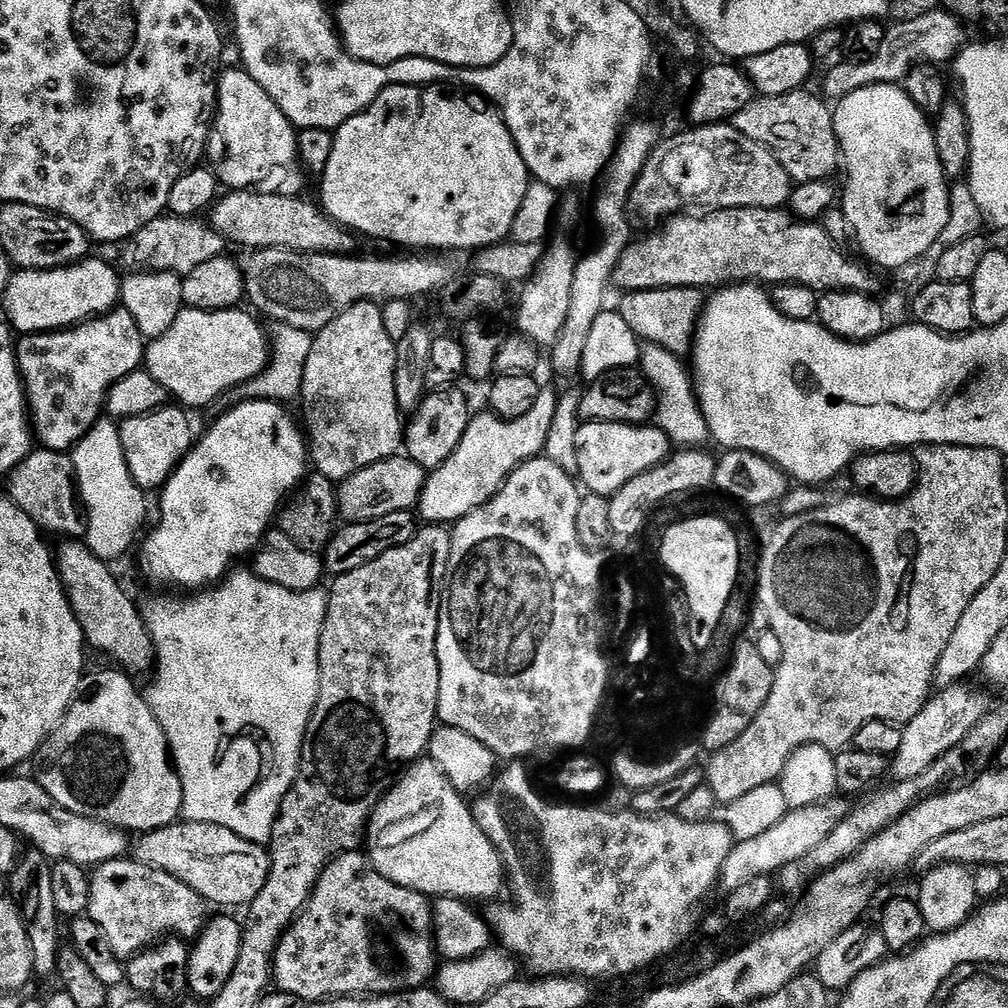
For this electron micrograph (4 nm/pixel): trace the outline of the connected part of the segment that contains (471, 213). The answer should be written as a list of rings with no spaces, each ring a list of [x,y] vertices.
[[[392,84],[363,112],[351,118],[335,129],[332,141],[334,150],[330,150],[330,162],[326,162],[326,170],[319,177],[320,197],[318,203],[335,224],[349,233],[361,232],[372,240],[385,240],[388,244],[401,244],[404,250],[432,250],[428,248],[472,248],[479,250],[489,248],[491,244],[503,244],[512,235],[514,217],[518,215],[518,206],[522,206],[522,198],[526,198],[526,190],[530,183],[528,167],[522,162],[522,154],[500,117],[496,105],[485,100],[483,96],[468,90],[465,96],[460,92],[451,92],[445,86],[417,86],[414,84]]]

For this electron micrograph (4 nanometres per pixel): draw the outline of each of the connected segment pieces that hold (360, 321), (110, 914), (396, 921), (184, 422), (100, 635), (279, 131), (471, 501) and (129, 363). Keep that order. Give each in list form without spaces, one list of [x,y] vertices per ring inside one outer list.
[[[371,300],[350,306],[338,314],[330,326],[315,333],[310,358],[306,358],[299,399],[304,400],[303,423],[306,425],[310,464],[315,471],[333,482],[350,478],[350,474],[358,474],[358,470],[366,470],[366,466],[374,466],[374,462],[382,462],[397,455],[404,443],[406,424],[402,419],[398,398],[394,398],[396,341],[386,334],[383,313],[383,307]]]
[[[121,858],[99,865],[90,879],[92,885],[86,915],[102,926],[102,934],[106,934],[110,946],[121,958],[133,958],[171,936],[195,938],[210,916],[209,905],[190,890],[186,882],[178,882],[178,878],[166,874],[166,870],[158,870],[135,858]]]
[[[359,851],[342,853],[328,863],[308,905],[280,937],[272,958],[275,987],[294,994],[302,1002],[365,994],[389,996],[392,992],[425,987],[438,971],[436,942],[432,939],[432,906],[433,901],[421,892],[382,878]]]
[[[165,406],[150,414],[119,421],[118,427],[122,438],[122,450],[130,466],[130,474],[139,488],[145,490],[163,489],[164,483],[172,477],[172,472],[188,455],[194,443],[192,424],[188,421],[189,413],[183,407]]]
[[[68,538],[63,541],[64,544],[59,549],[58,547],[55,549],[54,552],[54,559],[56,562],[57,568],[60,569],[60,580],[64,584],[64,593],[68,596],[68,601],[70,602],[70,606],[74,610],[74,614],[78,618],[78,622],[82,626],[82,630],[84,631],[84,639],[86,641],[87,647],[89,649],[98,648],[100,651],[105,652],[106,655],[109,656],[110,659],[113,660],[113,665],[119,666],[123,671],[131,674],[133,677],[140,678],[140,675],[143,672],[151,673],[153,671],[155,662],[156,662],[156,651],[154,650],[154,646],[152,645],[152,639],[150,638],[150,634],[148,633],[147,626],[144,625],[144,613],[138,607],[136,609],[136,604],[134,601],[131,600],[130,597],[124,593],[124,588],[122,585],[116,581],[116,576],[114,573],[111,572],[109,561],[103,560],[102,558],[98,558],[98,554],[94,554],[88,549],[87,543],[81,542],[79,539],[76,538]]]
[[[225,67],[216,86],[215,131],[220,131],[228,165],[222,180],[240,190],[259,189],[262,192],[279,192],[282,196],[300,196],[303,193],[306,173],[300,163],[296,141],[298,130],[278,110],[278,102],[250,78],[243,67]]]
[[[541,390],[530,414],[517,420],[504,420],[490,410],[484,410],[481,416],[473,415],[454,454],[450,454],[442,466],[427,473],[418,505],[419,519],[428,526],[452,526],[466,518],[466,514],[490,502],[516,468],[543,453],[550,424],[554,422],[557,399],[555,391]]]
[[[117,306],[104,316],[97,316],[94,320],[85,320],[84,323],[74,328],[66,328],[59,332],[37,332],[23,337],[16,345],[16,361],[20,363],[20,377],[24,379],[24,392],[28,395],[28,411],[30,413],[30,424],[34,429],[34,436],[43,447],[51,448],[53,452],[68,452],[80,443],[83,436],[96,425],[101,419],[106,408],[108,391],[117,384],[126,374],[137,371],[146,360],[146,338],[138,330],[138,322],[134,322],[134,314],[130,314],[123,306]]]

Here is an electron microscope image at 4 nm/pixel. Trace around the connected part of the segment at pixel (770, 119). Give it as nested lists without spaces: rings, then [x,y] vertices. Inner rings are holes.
[[[801,90],[757,98],[730,121],[739,132],[746,134],[746,138],[754,138],[754,142],[768,147],[797,185],[812,184],[815,180],[827,181],[832,178],[828,176],[834,175],[836,167],[839,169],[842,164],[840,144],[832,121],[833,109],[817,96]]]

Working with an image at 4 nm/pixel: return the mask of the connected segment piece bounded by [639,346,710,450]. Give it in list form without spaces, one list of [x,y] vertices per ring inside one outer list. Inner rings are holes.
[[[648,346],[641,351],[639,367],[642,376],[656,391],[656,411],[654,413],[655,427],[666,433],[673,445],[681,449],[703,449],[704,443],[709,443],[708,423],[700,409],[700,403],[696,397],[693,377],[684,369],[685,361],[681,357],[670,354],[670,350],[662,350],[655,346]]]

